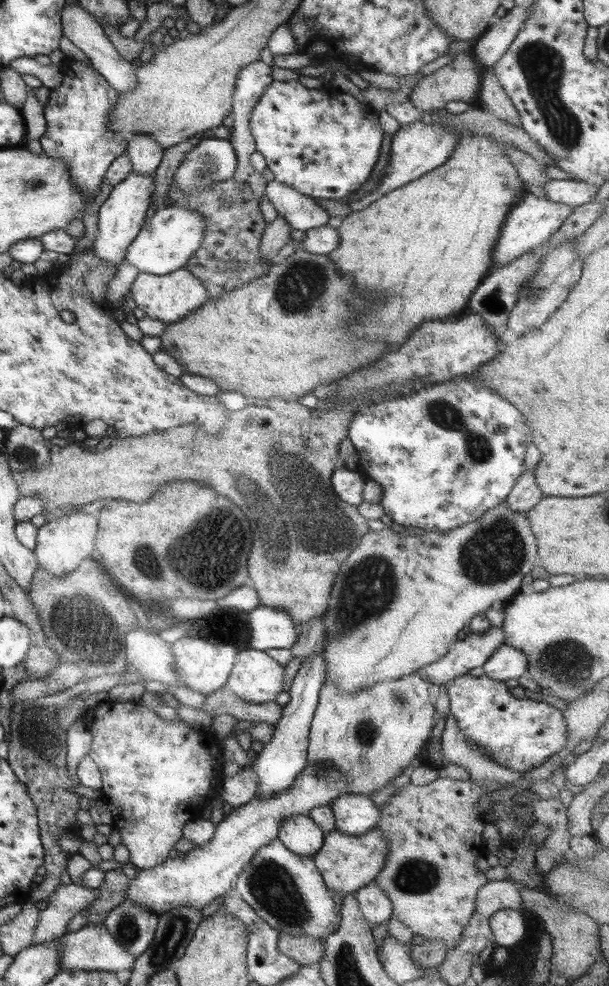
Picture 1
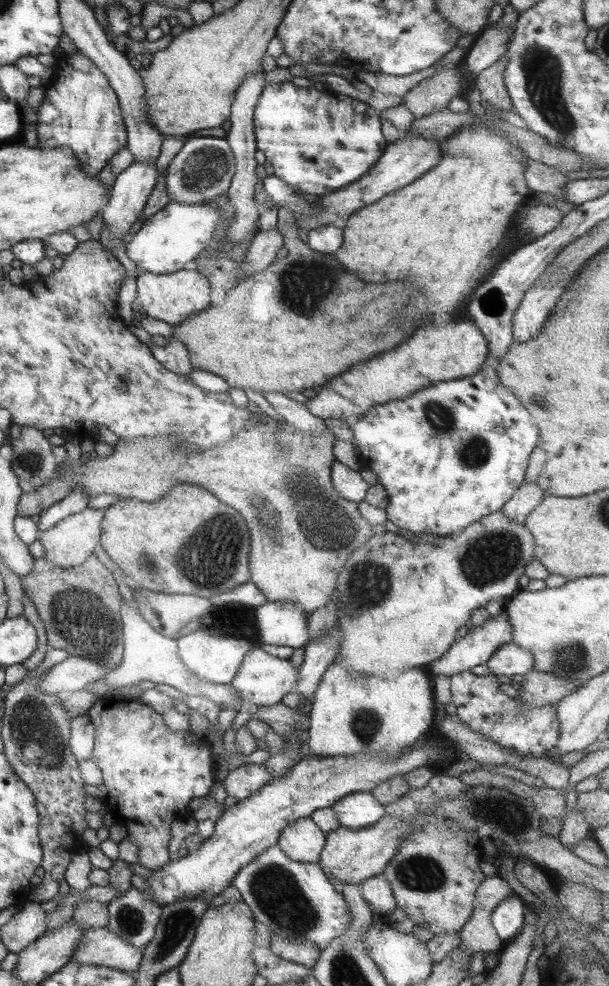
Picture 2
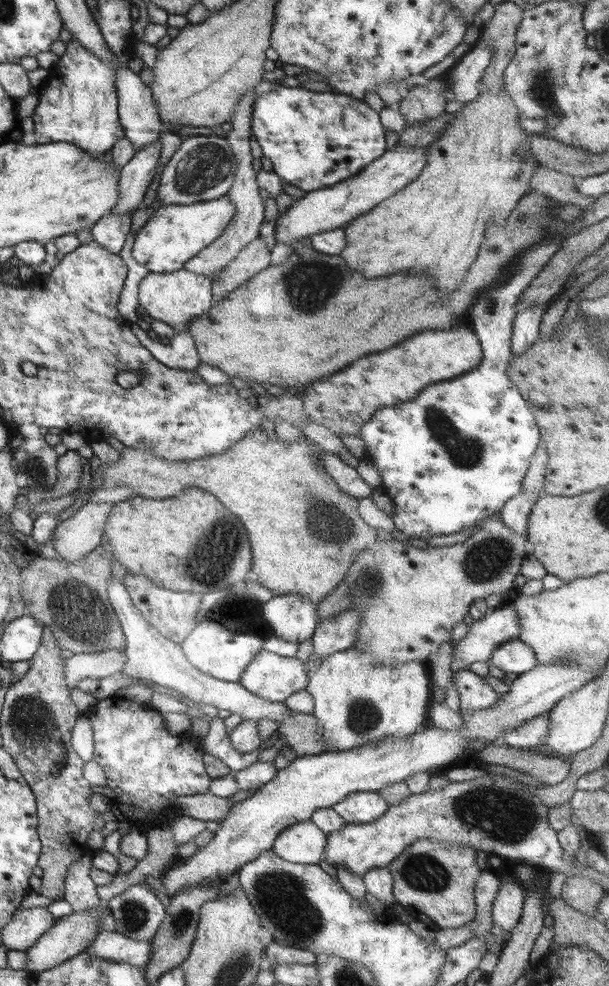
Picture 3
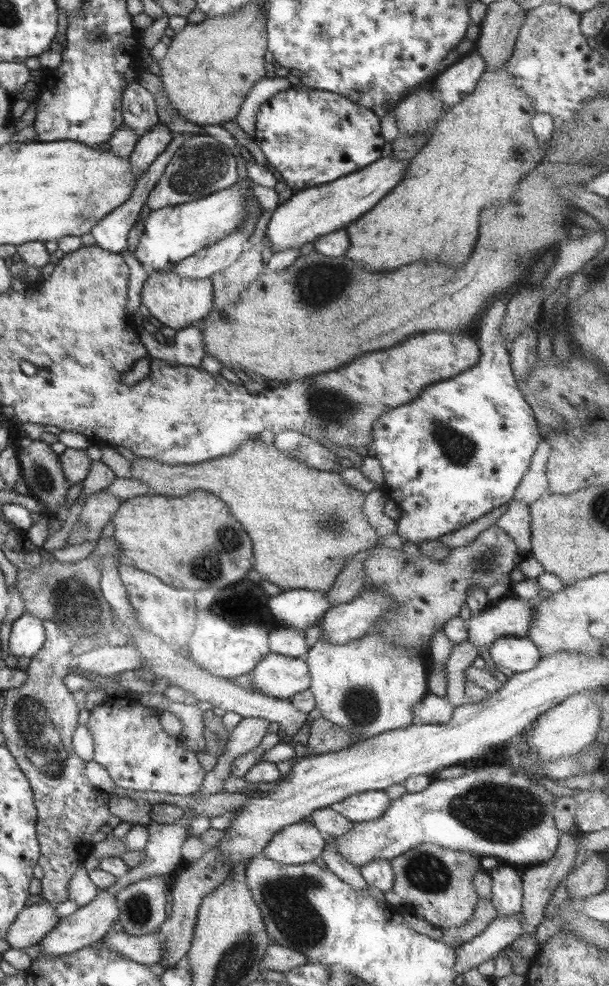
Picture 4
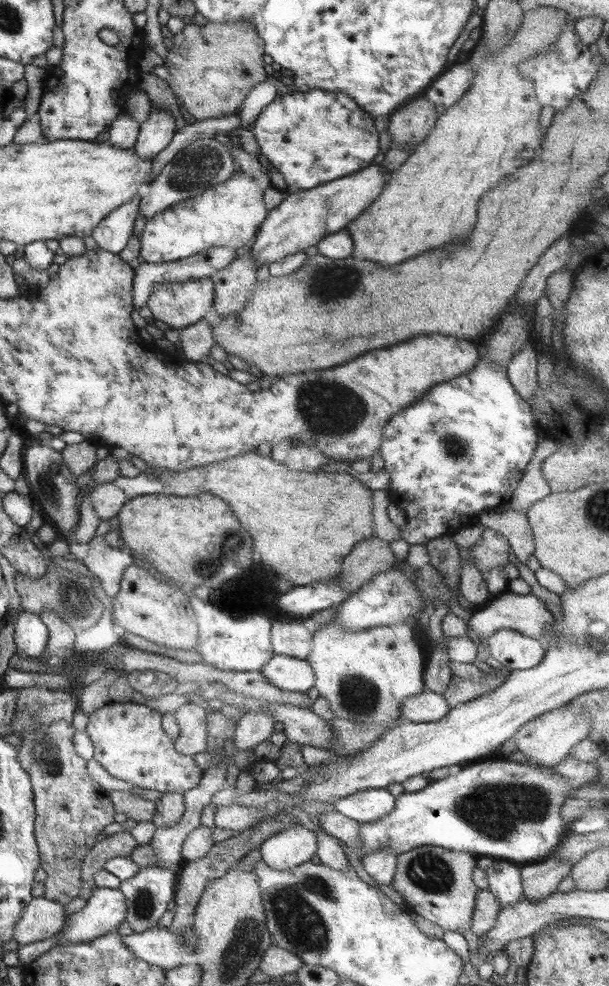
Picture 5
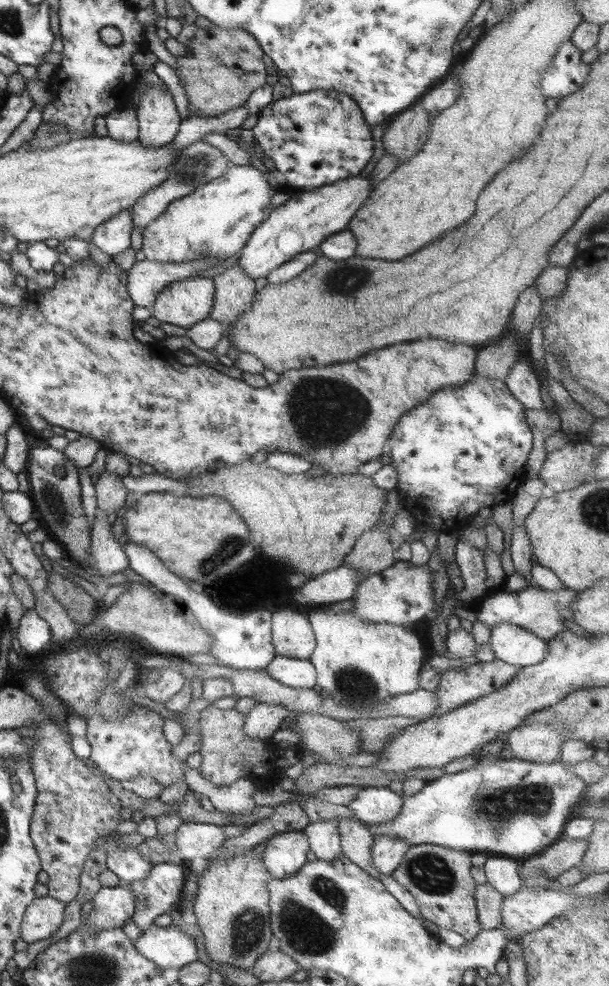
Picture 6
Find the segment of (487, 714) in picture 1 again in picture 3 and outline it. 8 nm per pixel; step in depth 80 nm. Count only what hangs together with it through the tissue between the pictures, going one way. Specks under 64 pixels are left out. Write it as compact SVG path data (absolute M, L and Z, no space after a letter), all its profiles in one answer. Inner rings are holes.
M469 668L454 672L454 684L460 696L460 714L474 714L491 707L499 699L499 694ZM545 712L529 720L528 723L505 732L503 736L498 738L498 742L519 749L535 751L534 746L543 744L543 738L548 736L548 730L550 730L549 712Z

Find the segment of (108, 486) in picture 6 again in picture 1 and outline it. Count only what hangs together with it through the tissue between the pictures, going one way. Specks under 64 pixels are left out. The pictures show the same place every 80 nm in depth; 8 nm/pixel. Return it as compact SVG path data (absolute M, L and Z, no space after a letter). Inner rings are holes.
M66 514L64 517L46 521L37 530L37 543L33 549L37 561L52 576L64 576L80 567L81 562L90 558L97 548L95 538L98 532L98 520L95 514Z

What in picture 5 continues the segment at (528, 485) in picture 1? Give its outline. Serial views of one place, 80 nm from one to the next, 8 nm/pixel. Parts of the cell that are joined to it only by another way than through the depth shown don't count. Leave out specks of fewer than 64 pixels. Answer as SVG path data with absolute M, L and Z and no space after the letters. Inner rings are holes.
M508 510L504 514L486 511L480 514L478 522L487 529L494 529L503 534L509 542L516 560L526 563L535 551L535 542L527 513Z

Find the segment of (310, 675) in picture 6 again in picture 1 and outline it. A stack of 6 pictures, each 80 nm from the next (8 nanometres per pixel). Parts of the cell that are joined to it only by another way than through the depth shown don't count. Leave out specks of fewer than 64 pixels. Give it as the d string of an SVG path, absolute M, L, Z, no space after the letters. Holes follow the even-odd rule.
M241 650L226 686L248 704L272 702L283 691L285 669L266 651Z

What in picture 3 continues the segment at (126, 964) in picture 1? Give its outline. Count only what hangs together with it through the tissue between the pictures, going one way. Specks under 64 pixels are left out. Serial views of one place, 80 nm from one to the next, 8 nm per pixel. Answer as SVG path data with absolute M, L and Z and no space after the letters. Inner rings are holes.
M100 931L86 952L96 958L132 964L132 966L144 969L150 961L152 946L150 946L150 941L142 942L142 940L134 940L118 932Z

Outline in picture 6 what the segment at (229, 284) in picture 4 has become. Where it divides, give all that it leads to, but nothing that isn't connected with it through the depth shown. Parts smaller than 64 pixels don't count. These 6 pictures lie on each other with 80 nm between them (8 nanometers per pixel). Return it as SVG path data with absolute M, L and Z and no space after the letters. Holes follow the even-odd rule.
M239 263L214 276L215 295L209 317L224 326L248 310L257 292L254 280L245 275Z

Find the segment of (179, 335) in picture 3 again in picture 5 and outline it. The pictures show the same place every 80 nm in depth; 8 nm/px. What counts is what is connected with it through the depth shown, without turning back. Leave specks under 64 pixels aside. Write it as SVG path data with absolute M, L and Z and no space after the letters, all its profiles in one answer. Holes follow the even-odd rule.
M202 319L179 329L179 333L181 340L178 347L184 356L192 363L205 362L205 356L210 355L210 348L215 344L212 324Z

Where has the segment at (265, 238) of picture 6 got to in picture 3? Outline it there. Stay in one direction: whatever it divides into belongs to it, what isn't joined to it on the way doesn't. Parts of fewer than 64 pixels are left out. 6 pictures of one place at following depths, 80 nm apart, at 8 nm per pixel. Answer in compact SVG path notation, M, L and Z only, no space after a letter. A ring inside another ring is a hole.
M397 144L352 178L342 179L342 182L325 189L305 193L275 220L275 241L290 245L304 237L345 228L356 217L366 214L386 198L402 190L402 187L409 185L419 175L422 167L426 166L426 153L427 148L408 148Z

